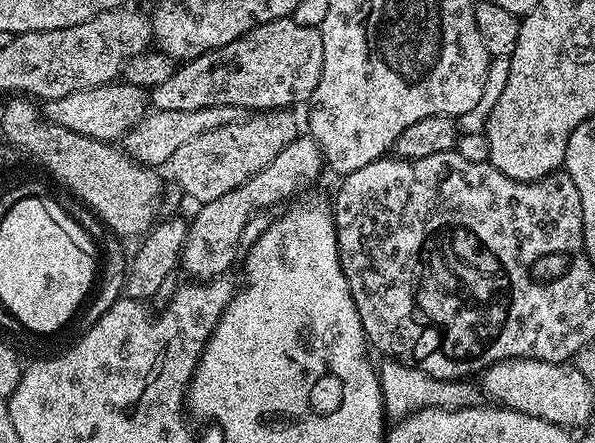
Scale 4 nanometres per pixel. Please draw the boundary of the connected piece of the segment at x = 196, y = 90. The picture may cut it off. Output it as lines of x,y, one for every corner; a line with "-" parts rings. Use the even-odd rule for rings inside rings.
290,17
269,21
265,25
257,25
257,29
249,29
249,33
237,37
237,41
221,49
213,49
201,57
188,59
176,66
171,77
150,88
149,103
156,111
178,112
209,106
237,106
247,113
291,109
294,108
294,103
306,104
310,100
311,94
317,89
317,81
321,81
321,65
324,61
325,49
321,45
319,28
297,25
297,21

